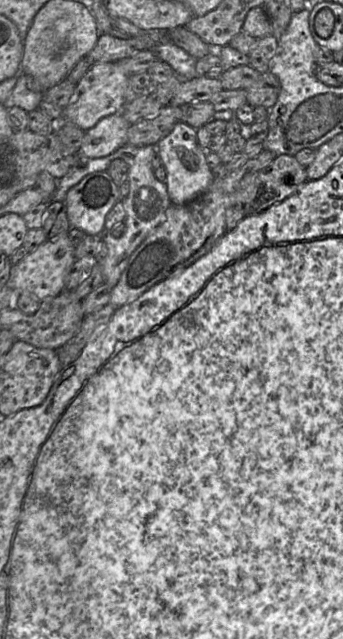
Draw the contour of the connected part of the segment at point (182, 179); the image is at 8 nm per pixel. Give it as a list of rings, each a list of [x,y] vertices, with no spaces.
[[[180,121],[167,136],[156,144],[156,147],[166,169],[166,187],[171,205],[184,205],[195,200],[214,182],[215,178],[207,165],[204,150],[197,142],[195,128]]]

